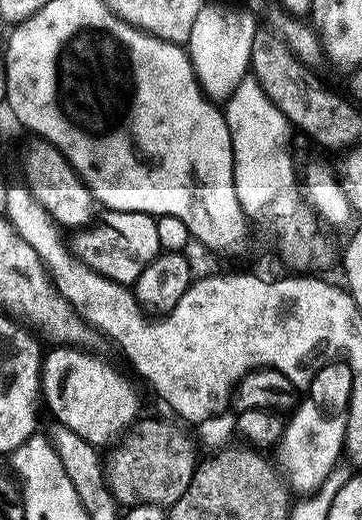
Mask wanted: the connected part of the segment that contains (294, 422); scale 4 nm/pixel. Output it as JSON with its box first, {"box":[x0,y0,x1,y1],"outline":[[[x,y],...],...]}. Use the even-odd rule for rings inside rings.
{"box":[276,396,346,496],"outline":[[[309,396],[303,398],[294,415],[286,418],[282,438],[276,443],[276,462],[291,491],[305,496],[316,491],[334,466],[339,465],[341,458],[338,457],[346,449],[346,416],[331,412]]]}

